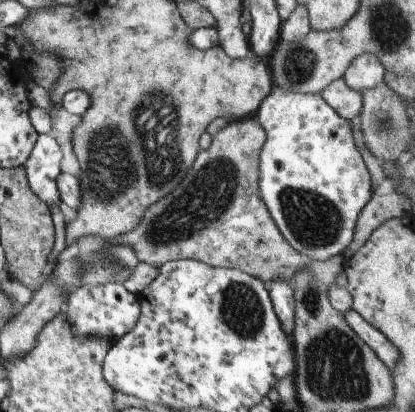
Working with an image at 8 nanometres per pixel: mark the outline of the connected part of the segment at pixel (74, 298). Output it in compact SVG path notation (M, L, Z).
M118 281L108 284L80 286L68 295L64 316L72 336L102 336L115 342L132 330L138 320L140 306L137 295L130 294Z

